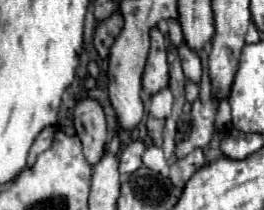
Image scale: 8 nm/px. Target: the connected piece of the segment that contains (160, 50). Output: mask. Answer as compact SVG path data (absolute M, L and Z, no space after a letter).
M154 28L150 36L152 36L152 48L148 54L148 64L144 70L142 86L148 94L156 94L158 90L168 86L168 60L166 60L168 50L166 50L164 36L160 34L158 28Z

